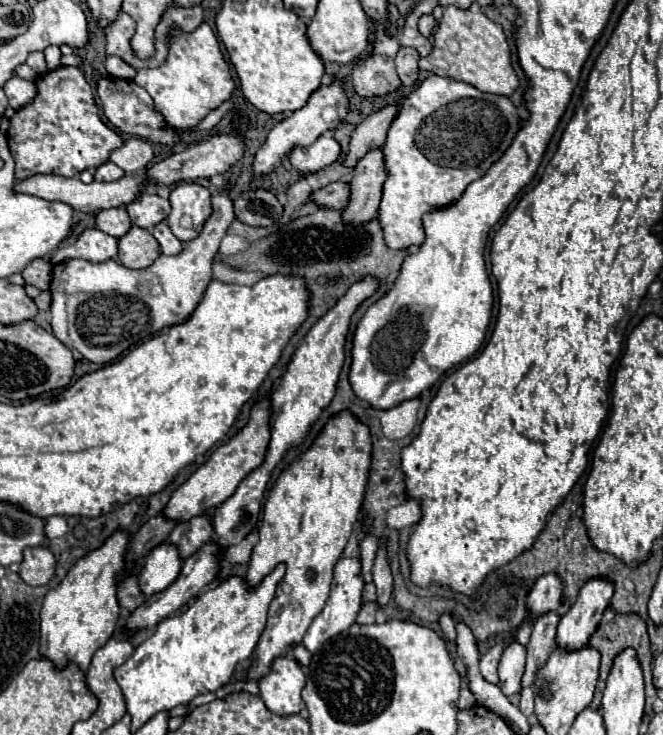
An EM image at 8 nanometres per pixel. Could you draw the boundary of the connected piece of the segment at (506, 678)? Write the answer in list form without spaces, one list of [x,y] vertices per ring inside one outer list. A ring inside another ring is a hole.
[[[512,641],[500,659],[498,665],[498,675],[500,675],[500,689],[504,695],[518,693],[522,689],[520,679],[524,675],[524,661],[526,661],[526,647],[520,645],[518,641]]]

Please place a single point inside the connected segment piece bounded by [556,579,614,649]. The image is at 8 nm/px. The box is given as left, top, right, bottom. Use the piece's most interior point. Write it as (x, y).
(575, 628)

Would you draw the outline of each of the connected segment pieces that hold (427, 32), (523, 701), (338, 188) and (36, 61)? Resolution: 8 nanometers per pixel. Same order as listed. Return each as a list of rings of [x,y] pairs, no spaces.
[[[422,15],[422,19],[418,21],[418,29],[420,29],[420,33],[422,33],[424,37],[430,37],[432,31],[434,31],[434,27],[436,27],[434,15]]]
[[[524,687],[524,689],[520,691],[520,711],[522,711],[526,717],[530,717],[530,715],[534,713],[534,693],[532,693],[530,687]]]
[[[336,181],[336,183],[330,183],[318,191],[314,191],[310,195],[310,203],[316,203],[318,207],[322,209],[344,209],[346,203],[348,203],[348,183],[342,183],[342,181]]]
[[[34,51],[28,55],[26,59],[26,65],[30,65],[34,71],[38,71],[38,75],[42,75],[46,71],[46,59],[44,59],[44,53],[42,51]]]

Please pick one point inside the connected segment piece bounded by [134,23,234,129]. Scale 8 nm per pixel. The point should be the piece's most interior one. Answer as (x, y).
(195, 79)

